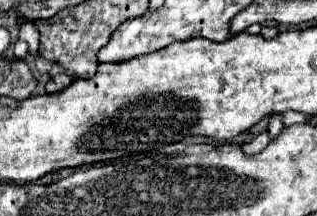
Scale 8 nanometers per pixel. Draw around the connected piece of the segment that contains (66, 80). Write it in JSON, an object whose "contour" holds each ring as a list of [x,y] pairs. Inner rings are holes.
{"contour":[[[60,73],[60,75],[52,77],[52,79],[46,83],[46,93],[58,93],[58,91],[66,89],[70,83],[72,83],[72,77],[68,77],[66,73]]]}

